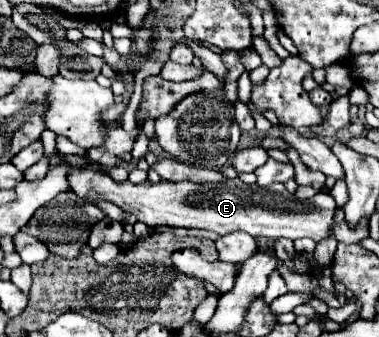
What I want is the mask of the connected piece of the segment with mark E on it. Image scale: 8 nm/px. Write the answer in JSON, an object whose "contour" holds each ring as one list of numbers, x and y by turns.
{"contour":[[84,168,84,170,72,170,72,174,68,174,68,184,70,190,74,190,80,198,102,198,108,200,116,206,120,206,124,212,134,214,140,222,156,228,156,226,180,226,180,228,204,228,204,230,212,230,216,234,228,234,228,232,236,232,236,230,244,230,252,236,266,236,266,238,280,238,286,236,290,240,296,238,312,238,314,242,320,242,328,230,334,226,332,216,334,216,334,208,336,202,330,194,316,194,310,200,298,200,294,194,290,194,286,190,284,184,272,184,268,188,262,188,256,184,254,188,242,186,240,178,234,180,224,180,220,184,194,184,194,182,158,182,152,184,150,180,142,182,142,184,132,184,130,180,126,182,114,182,112,178,108,178,108,174,104,170,92,170,92,168]]}

